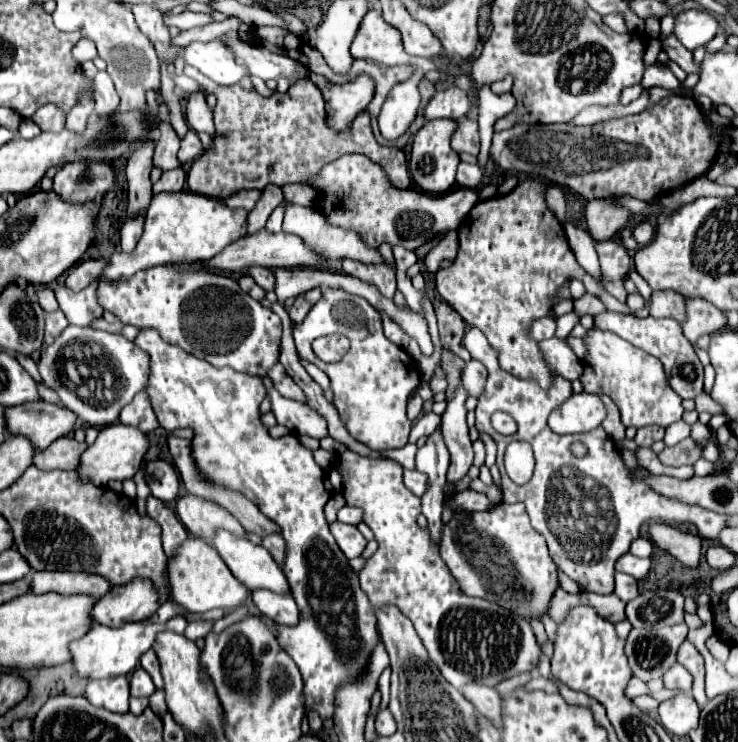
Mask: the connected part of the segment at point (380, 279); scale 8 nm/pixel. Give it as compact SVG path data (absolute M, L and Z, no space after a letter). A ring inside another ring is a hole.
M344 260L342 268L346 274L360 278L380 290L382 296L392 298L396 292L396 272L394 268L384 268L384 264L356 264L354 260Z

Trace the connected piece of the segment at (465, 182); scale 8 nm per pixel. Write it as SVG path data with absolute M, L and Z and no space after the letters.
M460 162L458 164L458 176L456 182L464 188L476 188L482 182L482 170L476 164L466 164Z

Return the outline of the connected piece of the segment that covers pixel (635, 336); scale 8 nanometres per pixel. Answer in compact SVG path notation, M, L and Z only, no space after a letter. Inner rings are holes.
M602 312L594 316L594 326L606 332L612 332L628 342L632 342L636 348L642 348L644 352L656 356L664 364L664 372L668 378L668 384L680 398L696 398L702 392L702 364L692 348L692 344L684 338L680 332L680 324L674 318L634 318L630 314L620 314L620 312Z

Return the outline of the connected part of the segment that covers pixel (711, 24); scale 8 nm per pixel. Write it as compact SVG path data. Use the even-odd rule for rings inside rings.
M684 10L678 16L674 36L688 48L694 50L698 46L706 46L718 32L718 20L706 10Z

